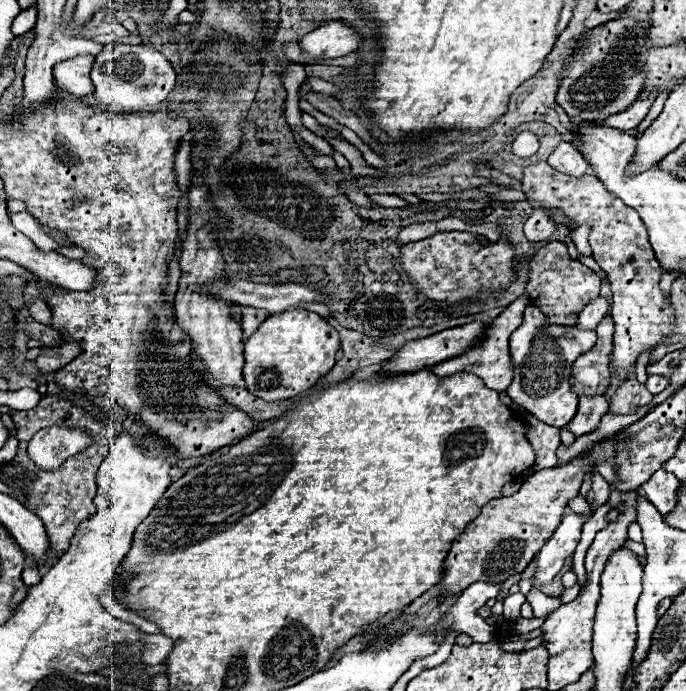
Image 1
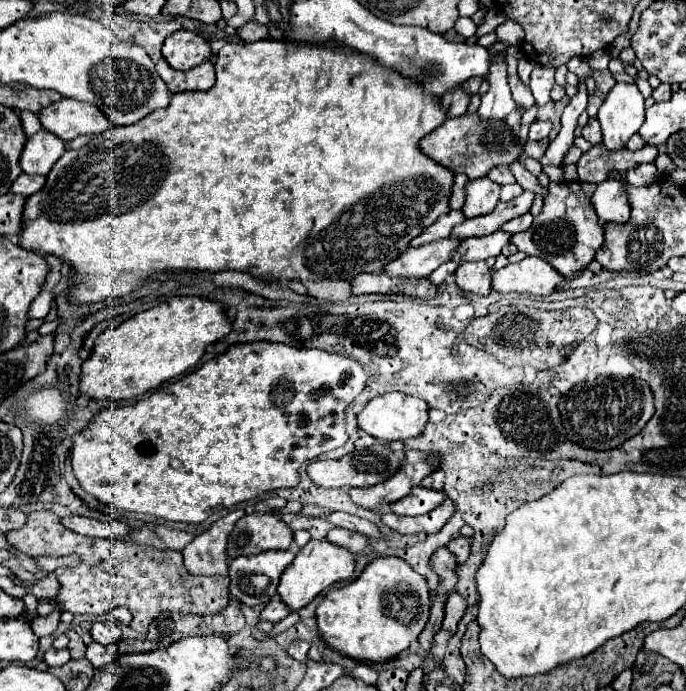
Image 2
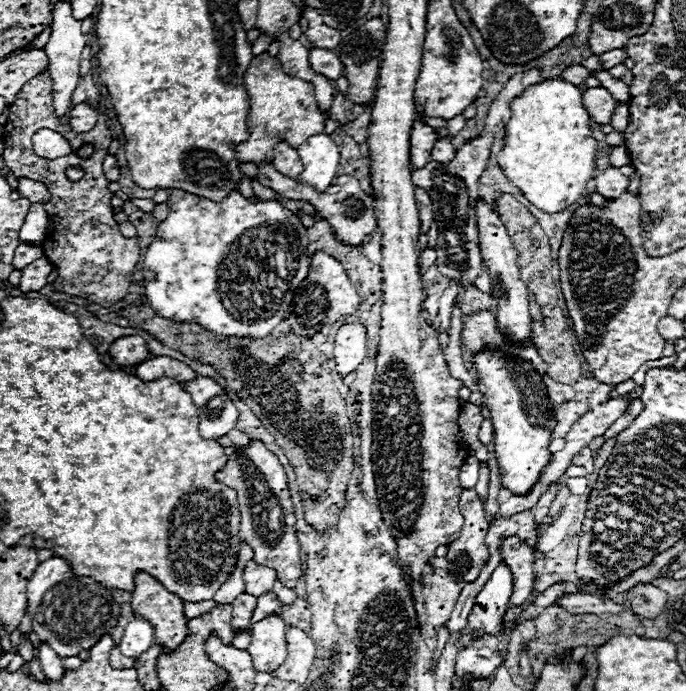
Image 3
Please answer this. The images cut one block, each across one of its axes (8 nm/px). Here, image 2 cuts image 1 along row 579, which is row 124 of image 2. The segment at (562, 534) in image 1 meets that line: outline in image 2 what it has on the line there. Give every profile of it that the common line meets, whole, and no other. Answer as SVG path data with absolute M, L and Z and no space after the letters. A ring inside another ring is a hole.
M536 120L532 122L530 126L530 134L528 134L528 140L540 140L540 138L548 138L548 134L552 132L552 122L542 122L542 120Z

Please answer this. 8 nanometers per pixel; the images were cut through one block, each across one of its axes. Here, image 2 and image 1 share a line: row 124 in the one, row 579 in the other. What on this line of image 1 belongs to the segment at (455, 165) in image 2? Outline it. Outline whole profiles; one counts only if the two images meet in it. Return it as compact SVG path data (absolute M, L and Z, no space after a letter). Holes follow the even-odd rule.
M616 436L596 444L586 456L574 458L564 466L534 472L516 494L488 502L482 508L482 514L464 530L464 534L452 542L452 550L444 560L438 596L446 598L460 594L474 582L502 584L510 576L524 572L532 558L558 528L568 500L578 496L584 474L594 468L596 460L612 458L614 452Z

